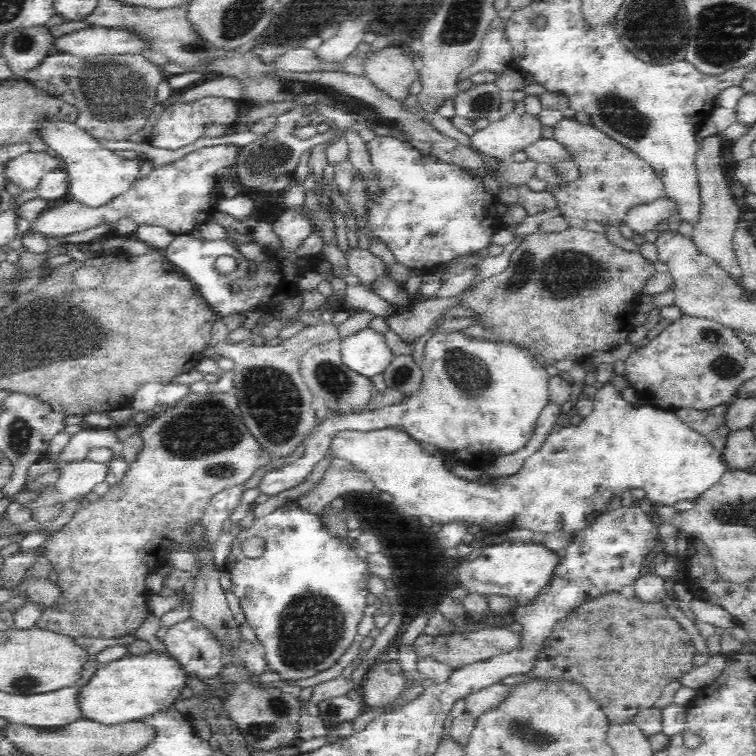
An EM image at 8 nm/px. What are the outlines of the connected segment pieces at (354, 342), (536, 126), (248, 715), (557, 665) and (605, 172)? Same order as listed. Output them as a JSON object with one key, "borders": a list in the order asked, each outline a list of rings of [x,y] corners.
{"borders":[[[[362,330],[341,342],[343,364],[352,372],[368,379],[383,373],[392,357],[383,334],[372,330]]],[[[512,112],[496,122],[485,123],[469,136],[468,144],[490,158],[506,161],[523,146],[542,138],[542,125],[536,115]]],[[[226,668],[222,677],[238,681],[236,686],[228,686],[228,698],[224,701],[224,707],[228,716],[234,720],[238,731],[244,737],[245,742],[258,750],[270,751],[272,748],[284,748],[297,743],[300,732],[300,714],[302,714],[303,703],[290,695],[282,692],[276,687],[261,687],[256,682],[249,682],[252,677],[243,668]]],[[[633,586],[622,592],[604,594],[576,608],[568,617],[560,620],[544,642],[538,662],[531,672],[542,678],[566,678],[582,681],[590,695],[600,704],[609,723],[632,720],[640,710],[654,706],[662,690],[670,682],[679,682],[690,670],[694,670],[694,656],[699,653],[698,642],[690,634],[690,626],[682,626],[665,610],[662,603],[644,604],[634,596]]],[[[563,117],[552,126],[552,132],[553,139],[567,152],[578,169],[578,178],[573,181],[547,184],[546,191],[554,197],[555,206],[562,216],[598,222],[607,230],[618,230],[634,206],[650,204],[666,195],[664,181],[658,178],[650,163],[591,123],[582,124],[575,118]]]]}

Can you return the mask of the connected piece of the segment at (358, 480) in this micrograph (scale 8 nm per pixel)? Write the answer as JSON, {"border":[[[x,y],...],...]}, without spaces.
{"border":[[[332,460],[321,480],[302,498],[295,501],[302,508],[322,516],[334,498],[349,492],[368,492],[374,490],[374,481],[366,473],[356,470],[345,460]]]}

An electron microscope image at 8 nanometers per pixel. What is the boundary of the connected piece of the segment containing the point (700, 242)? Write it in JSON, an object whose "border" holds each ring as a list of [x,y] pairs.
{"border":[[[719,134],[704,138],[699,143],[698,152],[695,156],[697,179],[699,180],[699,213],[693,224],[691,241],[698,250],[698,255],[710,259],[718,269],[730,277],[730,281],[738,281],[742,272],[733,250],[734,234],[742,218],[744,207],[730,189],[732,180],[724,176],[722,168],[722,152],[720,151]]]}

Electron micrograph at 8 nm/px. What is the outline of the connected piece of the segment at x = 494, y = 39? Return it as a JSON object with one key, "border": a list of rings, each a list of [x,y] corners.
{"border":[[[498,28],[492,34],[486,34],[484,42],[482,42],[481,58],[478,58],[478,61],[468,68],[461,70],[456,77],[456,82],[460,84],[460,82],[468,80],[473,74],[483,70],[499,75],[509,67],[511,58],[510,45],[507,44],[501,28]]]}

